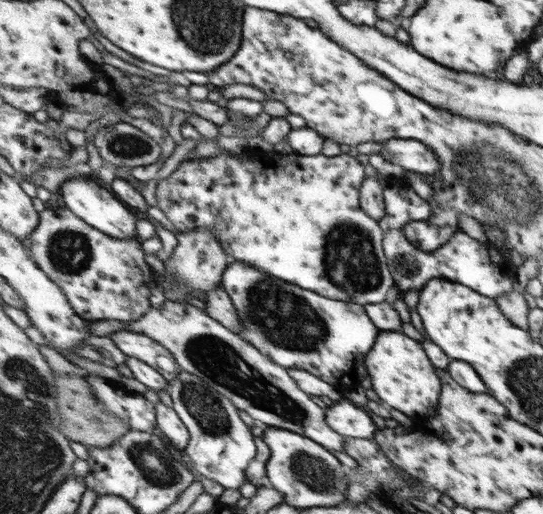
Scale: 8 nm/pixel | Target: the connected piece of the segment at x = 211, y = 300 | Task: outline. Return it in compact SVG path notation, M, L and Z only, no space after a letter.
M222 284L206 294L205 308L209 315L218 319L218 322L229 327L230 330L237 331L239 334L244 329L242 328L241 315L238 314L233 299Z

